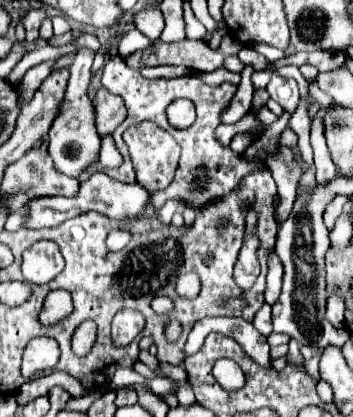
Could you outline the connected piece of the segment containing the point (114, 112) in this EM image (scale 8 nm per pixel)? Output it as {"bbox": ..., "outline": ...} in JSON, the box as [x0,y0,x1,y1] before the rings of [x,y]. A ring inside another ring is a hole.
{"bbox":[95,89,127,137],"outline":[[[99,89],[95,95],[95,127],[97,127],[97,135],[105,137],[111,135],[125,119],[127,111],[125,105],[121,103],[121,99],[117,99],[117,95],[109,95],[109,91]]]}

